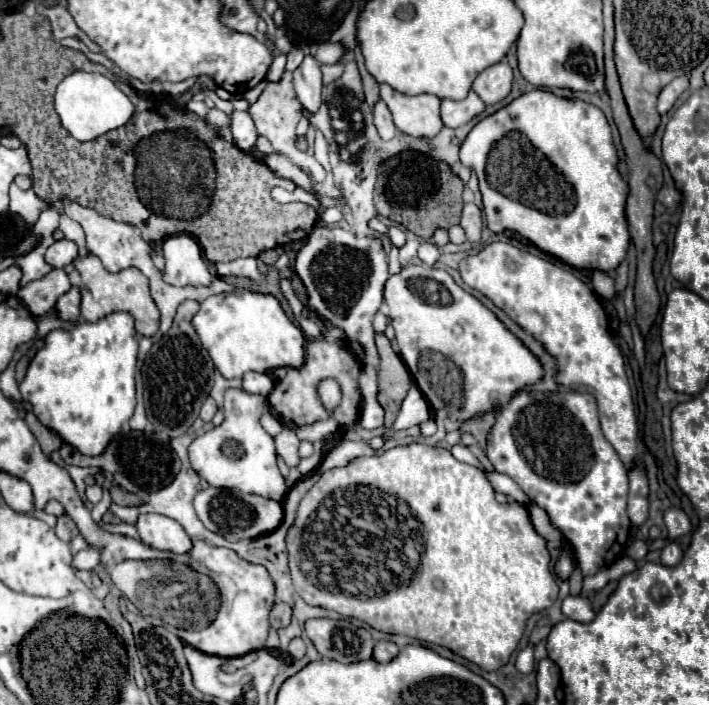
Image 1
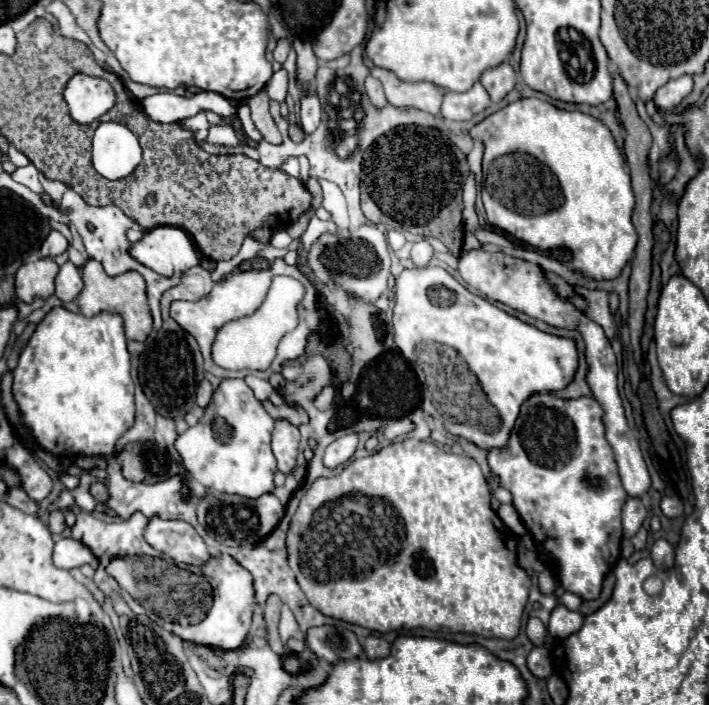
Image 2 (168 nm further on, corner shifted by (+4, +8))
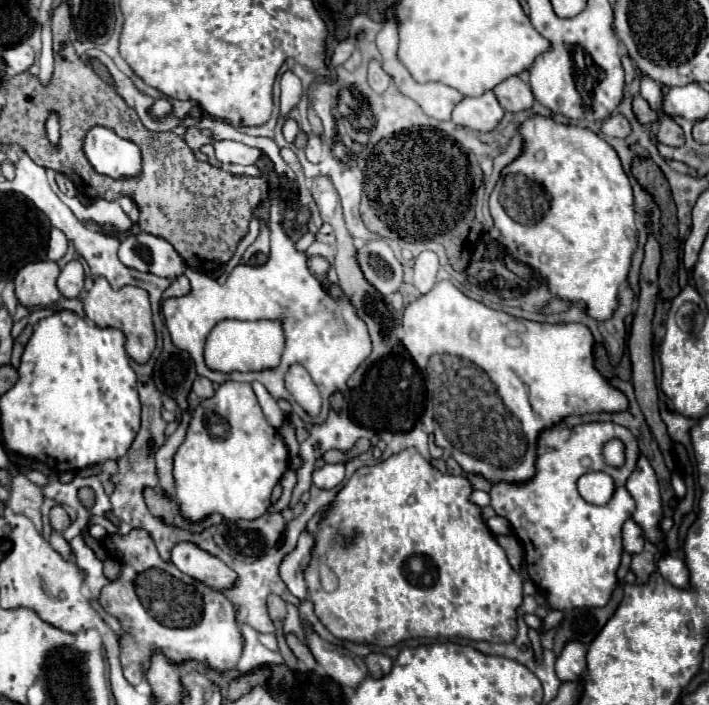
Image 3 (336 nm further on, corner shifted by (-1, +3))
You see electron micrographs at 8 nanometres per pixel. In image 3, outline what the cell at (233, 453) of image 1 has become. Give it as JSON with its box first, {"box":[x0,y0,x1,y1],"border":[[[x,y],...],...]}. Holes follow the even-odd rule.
{"box":[173,382,289,524],"border":[[[223,382],[215,394],[207,400],[201,400],[199,408],[193,410],[185,440],[177,448],[173,456],[173,478],[175,478],[175,500],[179,504],[181,516],[189,524],[197,524],[199,520],[221,514],[225,520],[253,520],[267,512],[269,498],[273,486],[281,480],[281,476],[289,468],[289,452],[279,436],[279,432],[265,420],[261,406],[255,398],[251,384],[247,382]]]}

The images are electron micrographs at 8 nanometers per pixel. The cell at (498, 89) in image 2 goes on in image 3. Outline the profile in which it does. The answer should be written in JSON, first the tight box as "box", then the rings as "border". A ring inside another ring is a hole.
{"box":[493,76,535,112],"border":[[[511,76],[509,80],[501,82],[493,92],[505,112],[523,112],[529,110],[535,102],[529,84],[525,84],[519,76]]]}

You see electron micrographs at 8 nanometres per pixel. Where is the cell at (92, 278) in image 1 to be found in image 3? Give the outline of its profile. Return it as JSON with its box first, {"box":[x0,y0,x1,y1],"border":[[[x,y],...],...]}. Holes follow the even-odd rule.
{"box":[83,278,155,364],"border":[[[97,278],[91,286],[91,290],[83,296],[83,308],[87,318],[97,324],[99,328],[119,328],[127,338],[127,354],[137,362],[145,364],[151,358],[151,352],[155,348],[155,330],[151,322],[151,306],[149,306],[149,294],[143,288],[137,286],[125,286],[121,290],[113,290],[105,278]]]}

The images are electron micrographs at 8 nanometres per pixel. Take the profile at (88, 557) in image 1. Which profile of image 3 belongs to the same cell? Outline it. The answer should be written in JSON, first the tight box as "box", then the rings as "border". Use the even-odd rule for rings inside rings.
{"box":[51,530,71,558],"border":[[[57,530],[51,532],[51,546],[53,546],[57,552],[61,552],[63,556],[69,556],[69,558],[71,558],[71,546],[69,546],[69,542],[67,542]]]}

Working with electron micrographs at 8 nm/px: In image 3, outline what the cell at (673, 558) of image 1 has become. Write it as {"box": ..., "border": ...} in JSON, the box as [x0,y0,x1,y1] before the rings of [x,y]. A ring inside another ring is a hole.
{"box":[657,556,689,588],"border":[[[663,556],[657,564],[657,570],[675,588],[689,588],[689,570],[683,560],[679,560],[675,556]]]}

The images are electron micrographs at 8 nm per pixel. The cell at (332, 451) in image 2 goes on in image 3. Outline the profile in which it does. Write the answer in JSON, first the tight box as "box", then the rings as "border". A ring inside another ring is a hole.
{"box":[313,464,345,488],"border":[[[325,464],[321,470],[313,472],[313,484],[317,488],[335,488],[345,478],[345,464]]]}

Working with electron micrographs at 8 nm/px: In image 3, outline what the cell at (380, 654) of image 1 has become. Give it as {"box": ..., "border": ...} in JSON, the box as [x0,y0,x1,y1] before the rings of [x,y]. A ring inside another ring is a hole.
{"box":[365,654,391,678],"border":[[[369,654],[367,658],[365,658],[365,664],[367,664],[367,668],[369,668],[369,674],[373,676],[373,678],[383,678],[383,676],[387,676],[387,672],[391,670],[391,658],[387,658],[385,654]]]}

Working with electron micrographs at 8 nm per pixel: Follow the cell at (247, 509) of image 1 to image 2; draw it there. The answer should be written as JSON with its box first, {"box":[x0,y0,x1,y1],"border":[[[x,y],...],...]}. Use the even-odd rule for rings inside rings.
{"box":[198,491,284,547],"border":[[[206,491],[198,499],[198,521],[206,529],[210,537],[216,541],[228,545],[228,547],[238,547],[238,545],[256,545],[260,539],[264,539],[276,523],[284,515],[284,505],[280,499],[272,493],[264,493],[258,499],[248,499],[242,495],[228,495],[228,493],[218,493],[218,491]]]}

